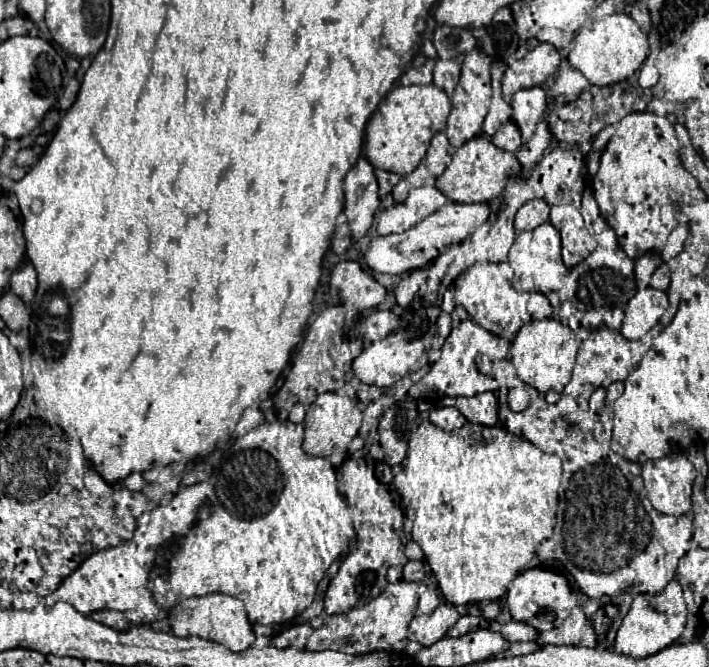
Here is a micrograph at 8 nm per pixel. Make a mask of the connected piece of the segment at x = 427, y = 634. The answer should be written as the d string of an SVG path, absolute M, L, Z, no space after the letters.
M439 604L433 614L413 618L413 622L411 622L411 638L419 646L431 646L439 638L443 638L449 628L453 628L453 624L457 622L459 616L461 614L457 612L455 606Z

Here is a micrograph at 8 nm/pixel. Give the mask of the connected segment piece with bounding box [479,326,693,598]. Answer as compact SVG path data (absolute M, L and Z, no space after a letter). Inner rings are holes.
M605 326L591 330L591 336L579 344L573 374L561 392L563 398L549 406L543 394L525 386L531 402L519 412L519 420L517 412L507 404L509 390L521 386L513 364L509 360L479 360L479 370L499 382L499 418L505 426L511 432L519 432L533 446L545 446L547 454L557 454L563 460L553 534L539 542L537 556L541 560L561 560L579 590L589 598L617 596L623 592L659 594L675 578L677 562L691 550L693 542L689 516L669 516L653 510L643 492L637 464L601 448L601 420L595 412L587 410L593 390L625 380L629 370L641 364L645 352L647 344L641 340L627 340ZM557 416L563 418L563 424L555 422Z

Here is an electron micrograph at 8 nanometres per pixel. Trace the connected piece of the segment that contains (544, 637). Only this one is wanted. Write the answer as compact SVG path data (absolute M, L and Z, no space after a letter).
M575 606L571 610L571 616L567 618L567 622L563 622L557 630L555 636L549 636L549 632L543 632L537 636L539 644L565 644L565 646L577 646L583 634L583 626L585 626L585 612Z

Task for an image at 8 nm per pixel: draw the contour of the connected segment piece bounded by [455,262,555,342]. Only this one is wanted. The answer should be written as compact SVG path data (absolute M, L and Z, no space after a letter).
M475 262L471 268L465 270L455 282L455 302L465 308L465 312L481 326L483 330L489 330L491 334L497 334L501 338L513 340L513 334L523 324L537 322L541 318L551 318L555 308L549 304L549 300L539 292L519 292L511 288L511 266L507 262L491 264L491 262Z

